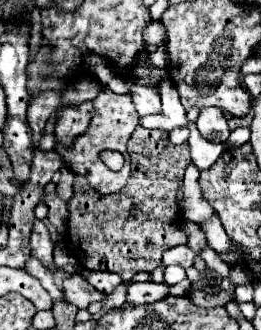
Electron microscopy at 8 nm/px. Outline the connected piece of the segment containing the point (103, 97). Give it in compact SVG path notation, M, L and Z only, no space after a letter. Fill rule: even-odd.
M103 88L103 90L99 92L99 96L93 100L93 106L95 106L95 116L91 118L89 128L87 128L79 138L75 138L71 146L63 146L63 144L55 142L55 150L57 150L57 154L63 158L63 162L69 166L69 170L71 170L73 174L79 174L79 176L87 178L89 184L91 184L99 194L107 196L107 194L119 192L119 190L127 184L127 180L129 180L127 140L129 140L129 136L133 134L133 130L135 130L137 124L139 124L139 114L137 114L137 110L135 110L135 104L133 104L129 92L127 92L127 94L115 94L115 92L111 92L109 88ZM103 150L117 150L117 152L123 154L125 164L123 164L123 168L121 168L119 172L109 170L109 168L101 162L99 154L101 154Z

